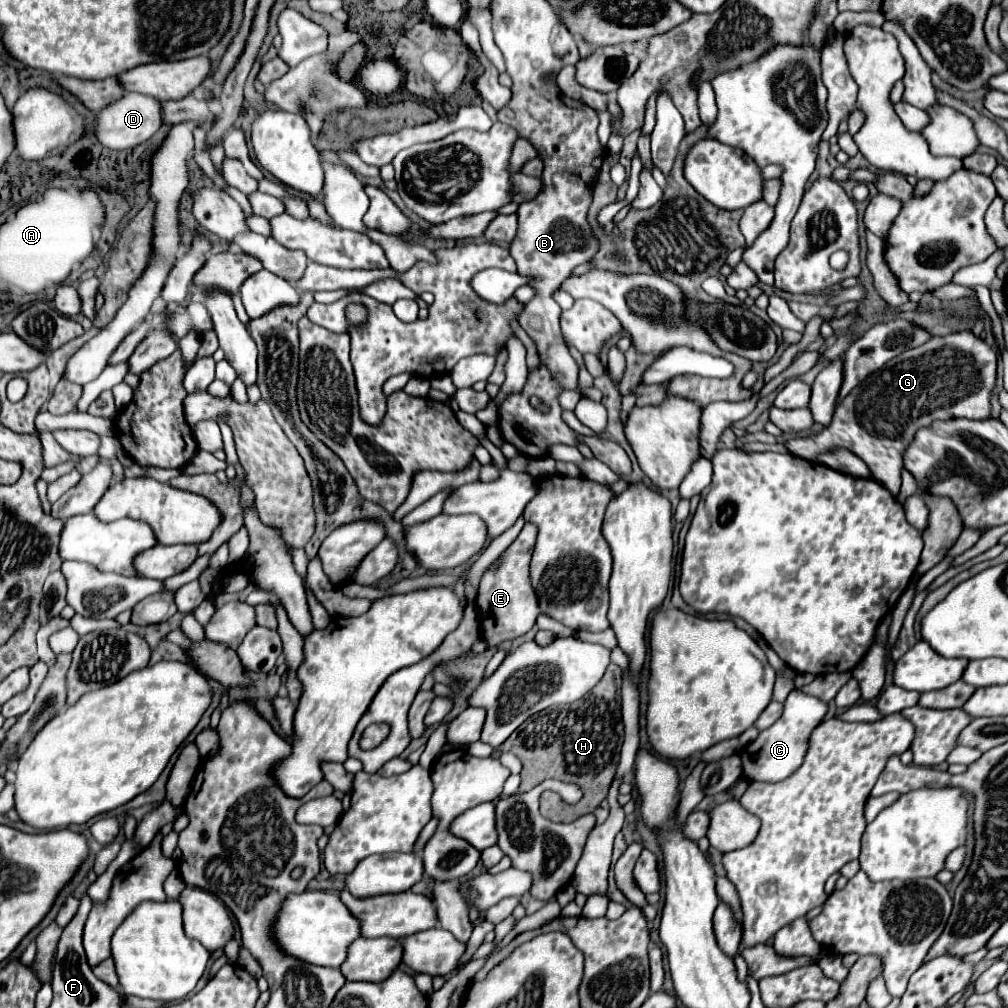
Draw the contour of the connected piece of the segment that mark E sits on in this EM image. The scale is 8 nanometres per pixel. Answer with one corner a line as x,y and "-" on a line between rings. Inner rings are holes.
525,523
519,537
501,555
499,567
493,569
491,565
479,583
477,607
481,609
481,631
487,637
489,645
499,645
507,639
525,635
535,625
535,619
539,615
539,599
529,579
529,565
531,565
531,551
535,547
535,535
537,535
537,527
533,523

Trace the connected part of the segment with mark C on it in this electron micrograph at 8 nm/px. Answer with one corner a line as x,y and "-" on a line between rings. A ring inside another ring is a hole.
791,691
789,697
785,699
781,717
769,729
761,731
753,743
741,749
739,755
743,759
743,775
749,781
761,781
761,783
775,783
787,779
803,763
809,747
809,735
823,721
825,713
827,713
825,701
813,695

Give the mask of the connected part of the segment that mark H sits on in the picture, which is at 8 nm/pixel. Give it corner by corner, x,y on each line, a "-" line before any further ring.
611,663
603,679
583,699
555,711
559,717
553,717
553,707
535,713
533,717
525,719
499,749
495,749
495,755
509,751
515,753
523,763
521,785
515,793
525,793
545,779
559,779
575,783
583,789
583,799
577,803
577,811
571,811
571,815
579,817
583,813
593,813
599,807
611,787
619,761
617,751
621,751
623,745
621,697
615,683
615,669
619,667

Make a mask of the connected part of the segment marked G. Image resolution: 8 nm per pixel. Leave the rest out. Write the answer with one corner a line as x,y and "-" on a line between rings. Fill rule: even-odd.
973,331
949,333
945,337
931,337
927,343
907,349
899,357
887,361
879,373
875,373
875,385
871,387
855,387
843,403
835,409
833,421
821,433
813,437
801,437
787,441
787,447
793,455
815,461
819,455
843,447
853,455
859,455
871,469
873,477
885,485
894,496
901,487
901,469
903,469
903,451
913,441
917,429
931,425
935,419
951,419
951,417
967,417
967,419
987,419
991,417
991,397
997,381
997,349
987,345

